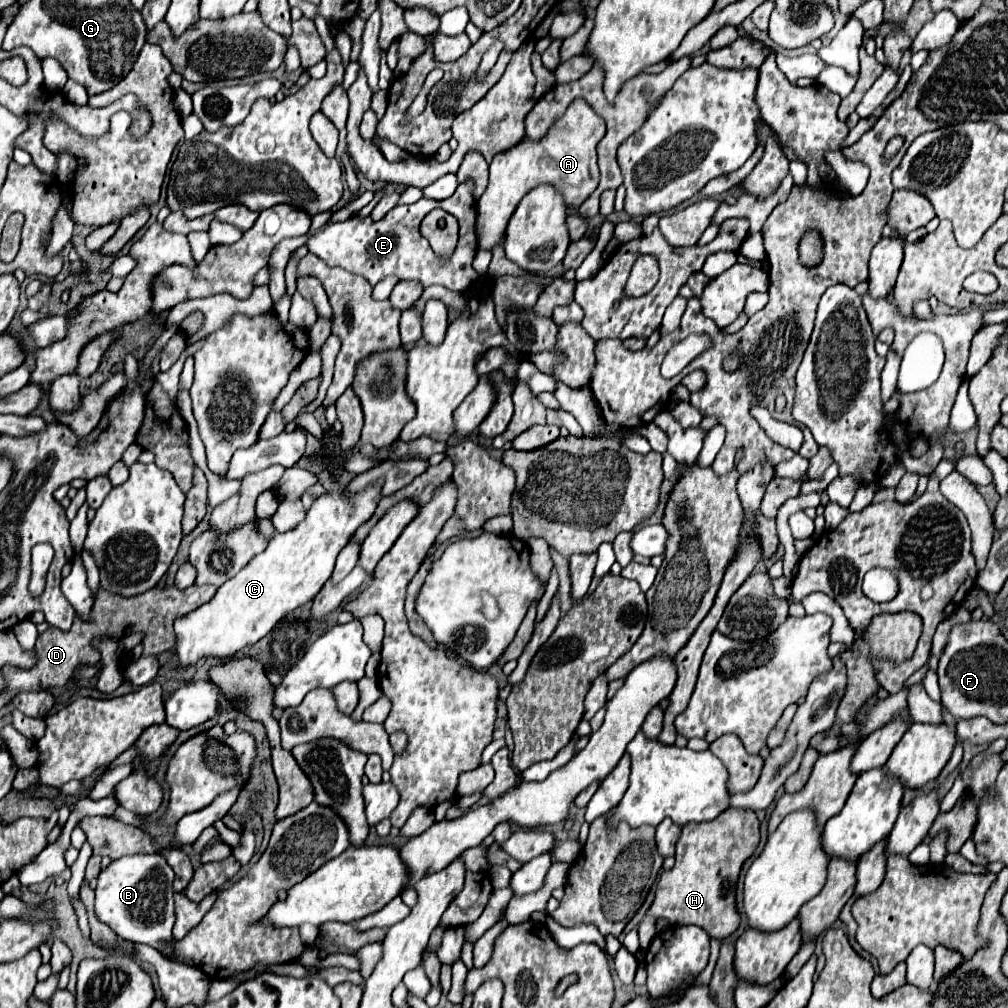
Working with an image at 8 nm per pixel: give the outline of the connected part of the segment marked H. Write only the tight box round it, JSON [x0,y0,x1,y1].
[640,808,760,950]

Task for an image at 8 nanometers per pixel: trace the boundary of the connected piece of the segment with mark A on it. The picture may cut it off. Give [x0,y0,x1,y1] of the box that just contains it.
[476,98,606,250]

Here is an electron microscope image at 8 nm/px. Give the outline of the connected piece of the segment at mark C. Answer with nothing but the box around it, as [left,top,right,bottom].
[174,484,380,668]

